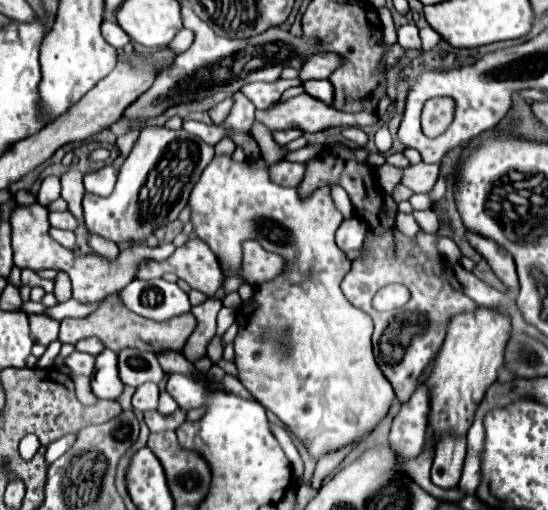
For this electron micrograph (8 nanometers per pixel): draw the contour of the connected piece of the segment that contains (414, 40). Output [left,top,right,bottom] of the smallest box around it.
[398,24,420,50]

